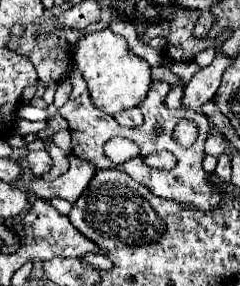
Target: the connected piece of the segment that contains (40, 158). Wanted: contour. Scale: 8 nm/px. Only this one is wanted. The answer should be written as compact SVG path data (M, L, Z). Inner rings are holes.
M33 150L33 152L29 152L27 162L29 162L31 174L35 174L35 176L43 176L51 168L51 158L49 158L49 154L45 150Z

